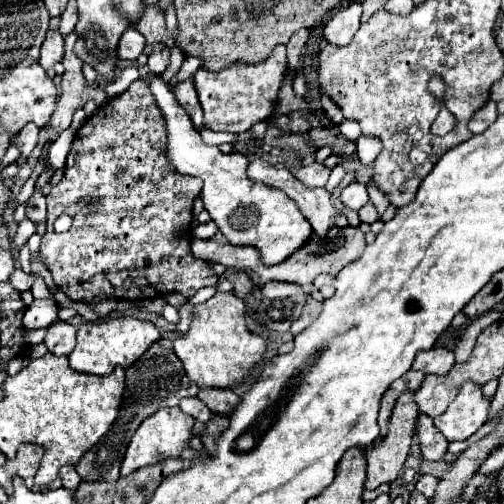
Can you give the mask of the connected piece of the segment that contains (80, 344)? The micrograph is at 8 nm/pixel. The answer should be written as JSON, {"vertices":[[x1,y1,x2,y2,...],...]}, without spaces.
{"vertices":[[118,316,118,318,102,318,102,320,96,320,96,322,86,322,78,328,76,348,68,356,70,368,74,368,76,372,84,372,84,374,106,376,116,366,128,368,158,338,160,338,160,332,152,322,140,320,140,318,134,318,134,316]]}

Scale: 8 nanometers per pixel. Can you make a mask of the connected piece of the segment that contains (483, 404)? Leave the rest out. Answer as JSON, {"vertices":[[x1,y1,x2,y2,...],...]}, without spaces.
{"vertices":[[466,382,446,412,434,418,434,426,444,434,448,442,466,440,486,422,488,408,490,400,482,396,480,386]]}

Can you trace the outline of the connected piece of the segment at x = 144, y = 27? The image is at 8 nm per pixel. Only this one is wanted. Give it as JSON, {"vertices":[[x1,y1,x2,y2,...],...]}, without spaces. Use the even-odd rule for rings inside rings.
{"vertices":[[148,2,146,10,136,26,136,30,146,38,144,54,152,52,154,42,164,42,166,40,166,28,164,28,164,12,158,6,158,2]]}

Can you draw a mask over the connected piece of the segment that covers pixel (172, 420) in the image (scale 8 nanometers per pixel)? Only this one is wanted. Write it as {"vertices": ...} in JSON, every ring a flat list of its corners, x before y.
{"vertices":[[178,406,174,408,160,408,158,412,154,412,152,416,148,416,140,428,136,430,128,450,126,450,126,456,122,460,122,470,120,470,120,476,126,476,130,474,132,470,138,470,142,466,148,466,152,462,158,462,158,460,166,460,170,456,180,456,180,452,188,446,188,440,192,438,192,426,194,426,194,418,184,414]]}

